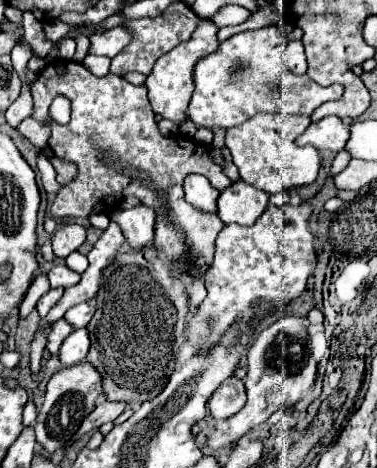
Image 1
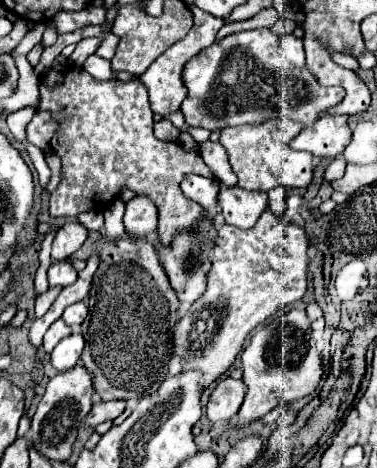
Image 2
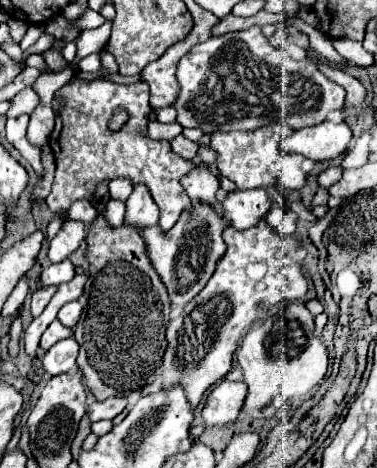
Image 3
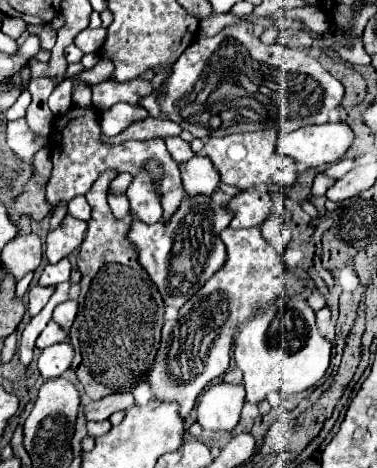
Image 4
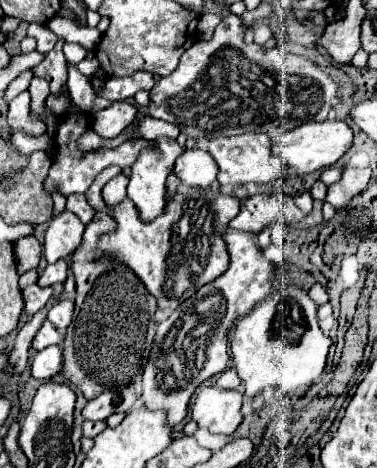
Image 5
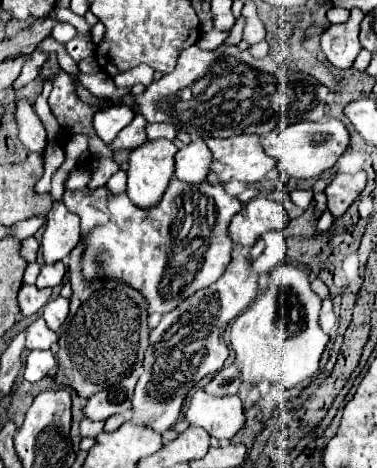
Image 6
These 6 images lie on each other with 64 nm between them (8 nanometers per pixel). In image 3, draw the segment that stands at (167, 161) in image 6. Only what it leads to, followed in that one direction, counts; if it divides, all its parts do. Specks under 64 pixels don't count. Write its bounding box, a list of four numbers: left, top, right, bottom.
[126,134,198,226]

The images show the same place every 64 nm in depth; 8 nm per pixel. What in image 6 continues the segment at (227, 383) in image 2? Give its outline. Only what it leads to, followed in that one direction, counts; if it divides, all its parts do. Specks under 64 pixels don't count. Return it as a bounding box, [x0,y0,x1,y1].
[184,390,246,440]

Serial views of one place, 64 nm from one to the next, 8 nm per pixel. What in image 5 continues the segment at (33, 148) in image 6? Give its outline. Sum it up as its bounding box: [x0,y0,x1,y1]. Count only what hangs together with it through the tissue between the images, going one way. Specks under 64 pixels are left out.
[8,92,46,136]

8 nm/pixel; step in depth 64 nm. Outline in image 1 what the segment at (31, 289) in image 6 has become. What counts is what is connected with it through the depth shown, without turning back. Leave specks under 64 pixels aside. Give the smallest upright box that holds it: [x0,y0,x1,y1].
[36,288,62,318]

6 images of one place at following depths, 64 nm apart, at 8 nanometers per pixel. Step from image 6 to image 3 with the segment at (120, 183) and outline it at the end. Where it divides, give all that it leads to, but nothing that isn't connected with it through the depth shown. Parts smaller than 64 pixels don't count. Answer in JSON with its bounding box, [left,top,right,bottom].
[106,200,126,226]

